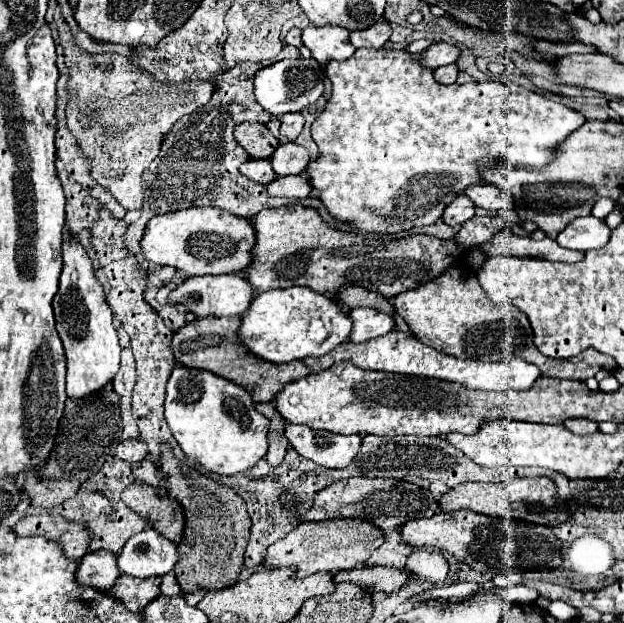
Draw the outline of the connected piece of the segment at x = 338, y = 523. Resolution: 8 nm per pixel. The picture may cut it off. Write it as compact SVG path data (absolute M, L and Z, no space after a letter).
M334 518L324 522L302 522L290 534L286 534L280 542L268 548L268 558L262 566L282 568L296 566L298 578L306 578L316 572L340 572L362 566L376 548L384 542L384 534L372 526L372 522L364 522L360 518Z

